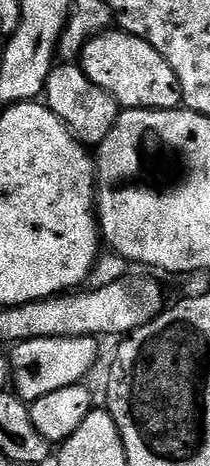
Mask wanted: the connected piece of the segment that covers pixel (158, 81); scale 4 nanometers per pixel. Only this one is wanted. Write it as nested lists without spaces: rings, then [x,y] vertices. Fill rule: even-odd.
[[[110,28],[104,34],[97,34],[81,49],[79,65],[83,73],[99,88],[103,88],[117,102],[118,107],[130,110],[176,110],[182,105],[181,85],[167,60],[151,48],[142,38],[127,34],[120,28]]]

